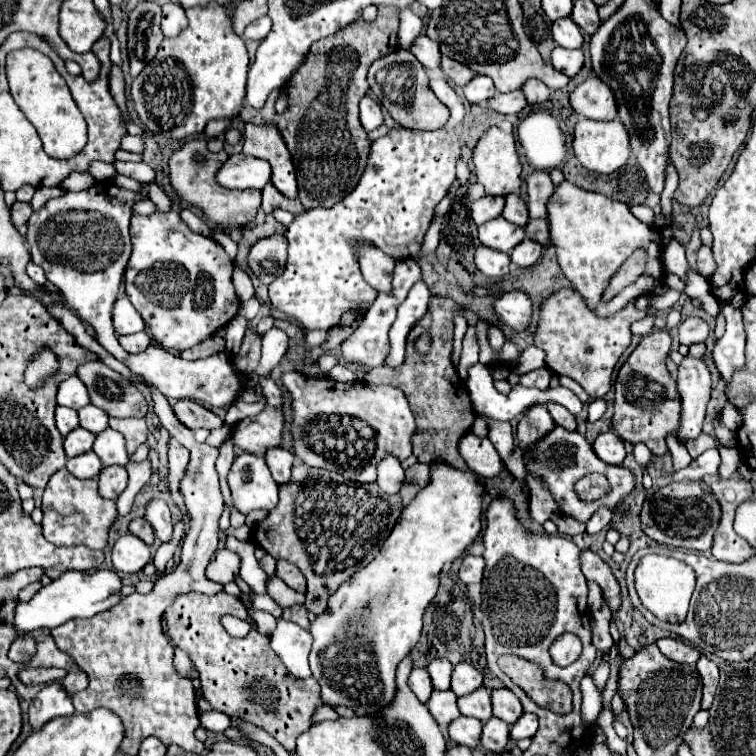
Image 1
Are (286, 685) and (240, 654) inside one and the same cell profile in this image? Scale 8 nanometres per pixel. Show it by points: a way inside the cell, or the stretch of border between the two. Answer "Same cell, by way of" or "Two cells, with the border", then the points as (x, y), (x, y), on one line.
Same cell, by way of (274, 679)

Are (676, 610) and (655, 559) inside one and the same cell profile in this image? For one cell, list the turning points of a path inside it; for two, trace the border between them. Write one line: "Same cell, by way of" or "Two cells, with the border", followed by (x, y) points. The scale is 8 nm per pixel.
Same cell, by way of (666, 586)

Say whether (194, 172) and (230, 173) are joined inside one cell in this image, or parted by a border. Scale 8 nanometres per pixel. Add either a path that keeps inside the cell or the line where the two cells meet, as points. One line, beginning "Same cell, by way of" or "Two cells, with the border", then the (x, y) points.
Two cells, with the border (229, 156), (229, 159), (225, 162), (225, 165), (217, 172), (216, 181), (220, 185), (222, 185), (222, 187), (227, 187), (228, 189), (261, 190)

